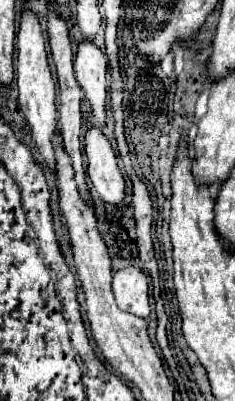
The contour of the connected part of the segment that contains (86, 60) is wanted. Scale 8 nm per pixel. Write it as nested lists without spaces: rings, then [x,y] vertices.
[[[84,40],[78,46],[74,60],[76,80],[82,86],[96,120],[96,126],[106,126],[106,96],[108,96],[108,74],[106,58],[92,40]]]

